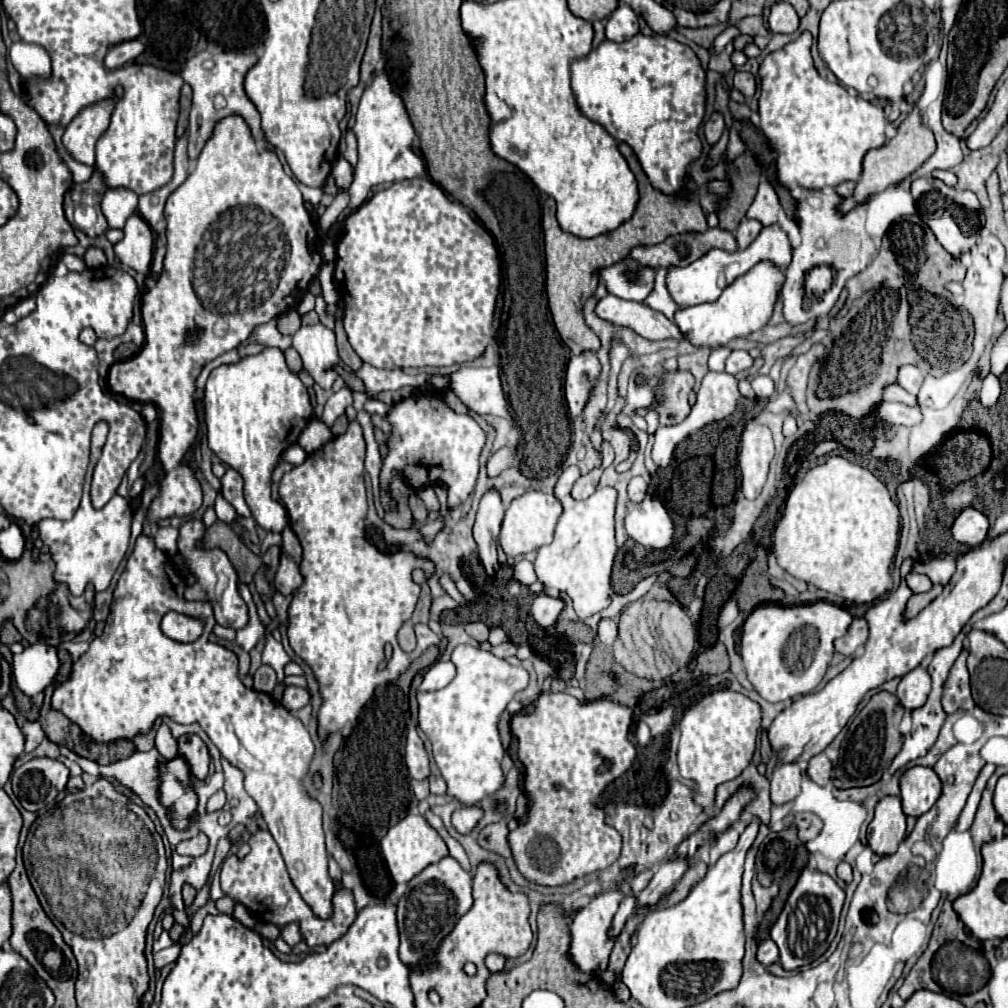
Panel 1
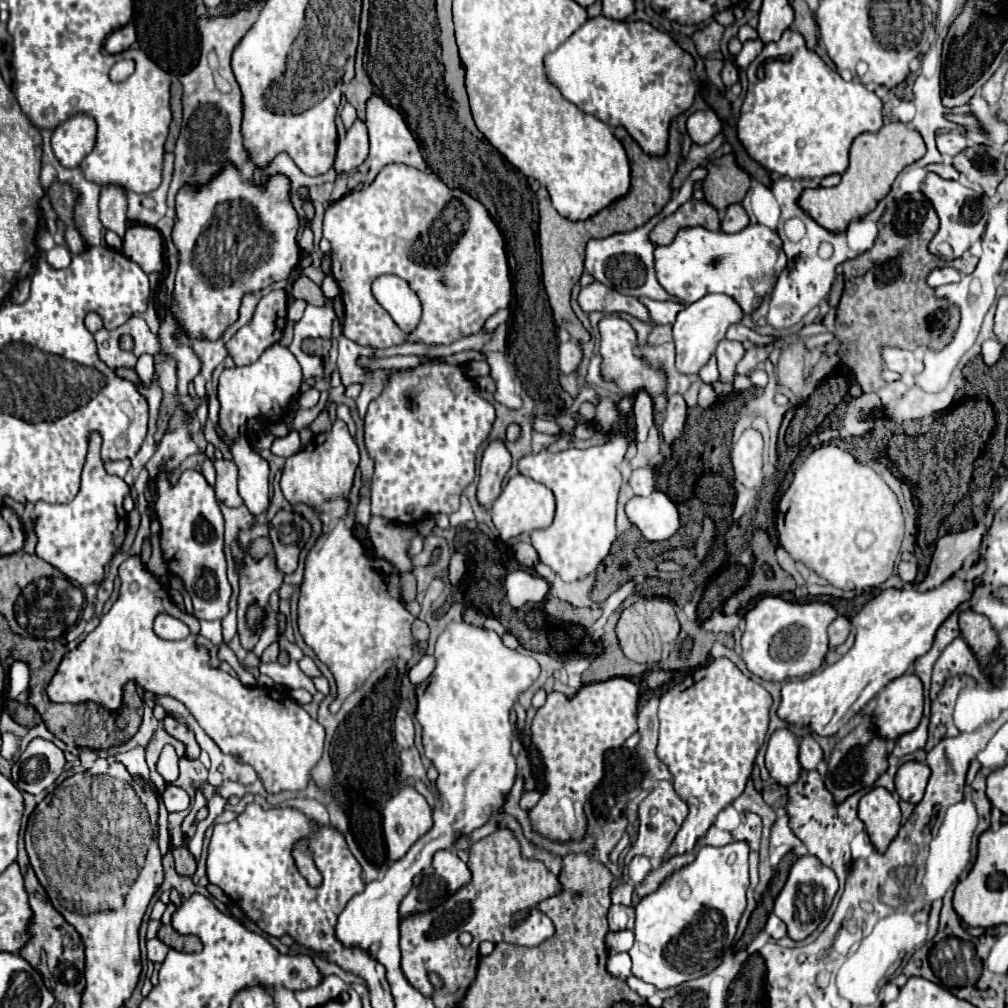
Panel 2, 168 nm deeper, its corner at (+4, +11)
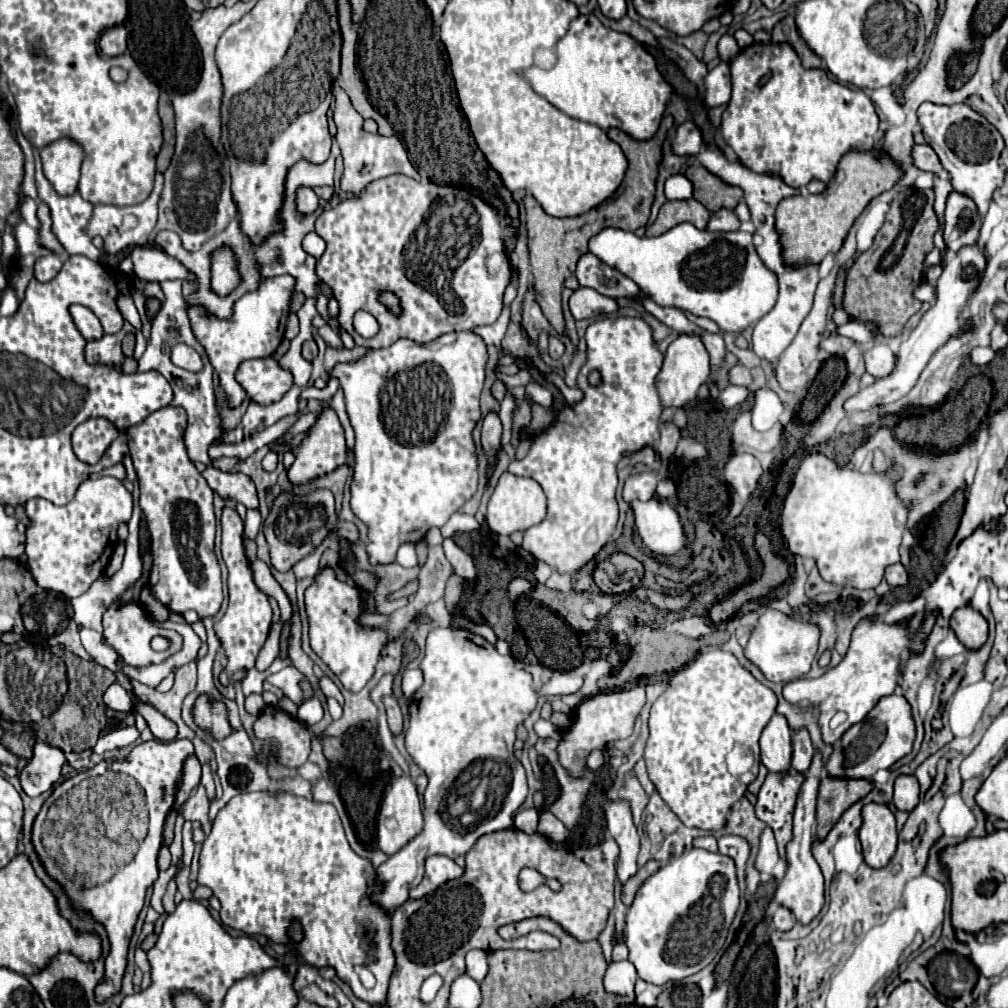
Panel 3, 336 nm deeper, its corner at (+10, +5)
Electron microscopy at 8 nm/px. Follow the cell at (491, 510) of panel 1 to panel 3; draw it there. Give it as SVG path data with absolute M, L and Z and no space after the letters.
M490 413L484 417L484 427L482 427L482 449L488 459L494 459L500 451L500 439L502 439L502 425L496 413Z

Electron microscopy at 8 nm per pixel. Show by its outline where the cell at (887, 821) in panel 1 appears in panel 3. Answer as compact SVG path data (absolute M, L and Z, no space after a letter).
M866 803L862 807L862 827L860 841L864 861L874 867L886 867L896 851L898 831L894 813L880 803Z

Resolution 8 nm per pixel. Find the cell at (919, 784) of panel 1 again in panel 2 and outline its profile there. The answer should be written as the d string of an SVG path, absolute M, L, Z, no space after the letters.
M908 761L896 773L896 793L908 803L920 803L930 777L930 769L924 763Z

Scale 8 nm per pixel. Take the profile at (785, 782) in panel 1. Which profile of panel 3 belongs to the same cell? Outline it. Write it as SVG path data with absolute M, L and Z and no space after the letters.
M774 715L760 737L762 763L770 773L788 773L792 757L792 731L782 715Z

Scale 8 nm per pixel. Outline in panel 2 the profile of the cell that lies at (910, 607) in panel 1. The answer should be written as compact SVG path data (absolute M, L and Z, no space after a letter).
M978 523L976 527L970 527L966 531L946 533L944 537L940 537L936 543L936 551L934 551L928 575L920 583L920 591L934 589L942 585L946 579L950 579L962 567L966 557L978 551L984 533L986 533L984 525Z

